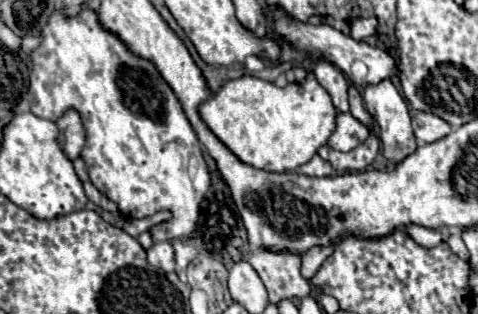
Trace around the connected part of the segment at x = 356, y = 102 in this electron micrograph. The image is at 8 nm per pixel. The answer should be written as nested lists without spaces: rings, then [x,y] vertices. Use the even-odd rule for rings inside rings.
[[[350,86],[348,98],[350,98],[350,114],[352,114],[354,118],[358,118],[360,122],[364,122],[366,126],[372,126],[372,118],[370,118],[370,114],[366,112],[364,102],[362,102],[362,96],[360,96],[360,92],[358,92],[354,86]]]

